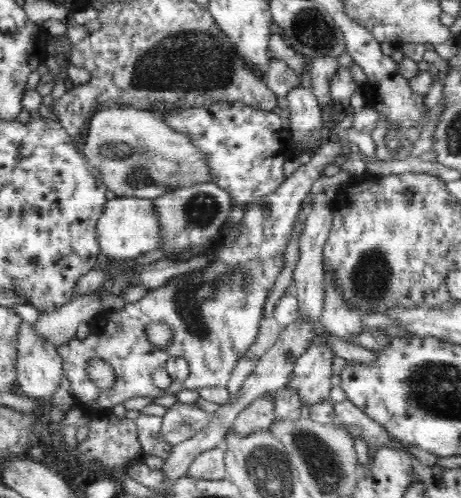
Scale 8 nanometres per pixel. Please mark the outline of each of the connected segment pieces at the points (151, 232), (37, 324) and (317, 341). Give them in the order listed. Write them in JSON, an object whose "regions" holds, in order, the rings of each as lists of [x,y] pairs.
{"regions":[[[[132,197],[109,199],[104,212],[98,217],[96,234],[101,253],[110,259],[129,260],[159,249],[162,242],[161,228],[156,218],[154,200]]],[[[97,289],[92,294],[82,294],[74,297],[64,306],[56,307],[51,312],[40,313],[31,325],[34,330],[54,346],[60,346],[76,339],[76,330],[82,322],[89,322],[91,318],[103,313],[102,297]]],[[[318,335],[296,361],[290,385],[296,389],[303,404],[314,406],[330,400],[332,358],[334,352],[328,347],[328,340]]]]}

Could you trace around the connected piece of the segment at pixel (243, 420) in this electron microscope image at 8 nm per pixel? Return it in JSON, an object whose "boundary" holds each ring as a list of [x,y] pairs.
{"boundary":[[[262,396],[238,414],[231,428],[236,435],[250,435],[266,430],[275,419],[274,398]]]}

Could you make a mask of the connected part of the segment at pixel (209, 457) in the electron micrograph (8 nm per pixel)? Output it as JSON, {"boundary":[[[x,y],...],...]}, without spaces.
{"boundary":[[[216,447],[201,452],[190,464],[188,476],[197,480],[224,480],[227,477],[225,466],[225,450]]]}

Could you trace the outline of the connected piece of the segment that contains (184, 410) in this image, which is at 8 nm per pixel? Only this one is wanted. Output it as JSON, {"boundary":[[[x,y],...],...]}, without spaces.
{"boundary":[[[175,403],[162,416],[162,428],[158,436],[160,440],[174,447],[208,427],[212,417],[213,414],[205,413],[196,405]]]}

